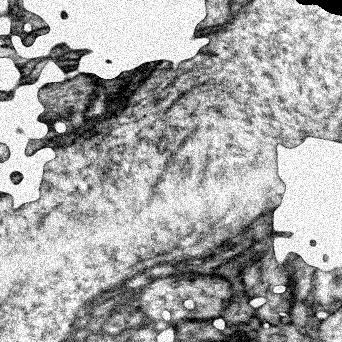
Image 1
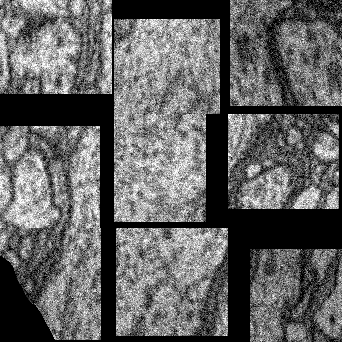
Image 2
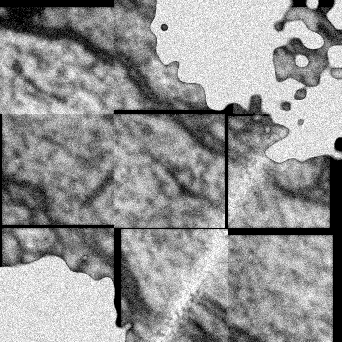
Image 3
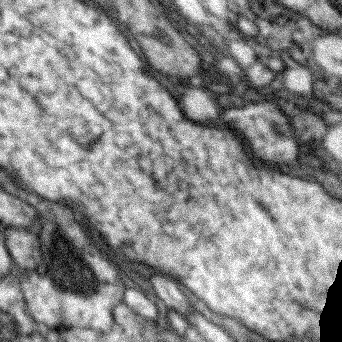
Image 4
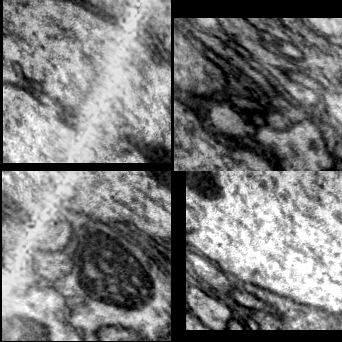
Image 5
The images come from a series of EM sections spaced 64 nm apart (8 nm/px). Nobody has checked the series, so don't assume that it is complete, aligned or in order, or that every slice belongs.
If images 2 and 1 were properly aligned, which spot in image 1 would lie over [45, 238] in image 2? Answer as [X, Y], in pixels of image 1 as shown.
[121, 305]

